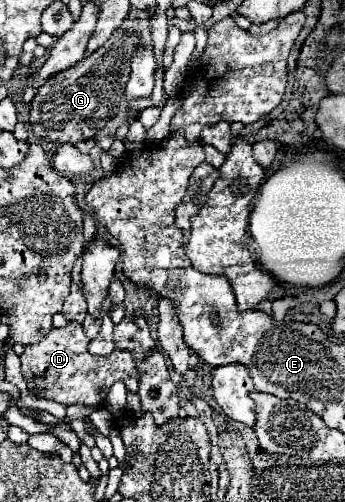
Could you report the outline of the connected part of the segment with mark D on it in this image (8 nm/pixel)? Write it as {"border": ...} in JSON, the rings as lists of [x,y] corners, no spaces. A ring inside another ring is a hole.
{"border":[[[70,322],[64,328],[52,328],[40,342],[24,346],[24,352],[20,356],[22,362],[22,376],[28,382],[28,392],[34,394],[36,386],[32,384],[32,378],[40,376],[44,378],[44,398],[60,402],[64,406],[70,404],[86,404],[86,406],[100,406],[104,404],[110,388],[118,380],[126,380],[128,376],[134,376],[138,380],[138,370],[134,366],[134,358],[128,350],[114,350],[110,356],[92,356],[88,352],[88,338],[78,322]]]}

